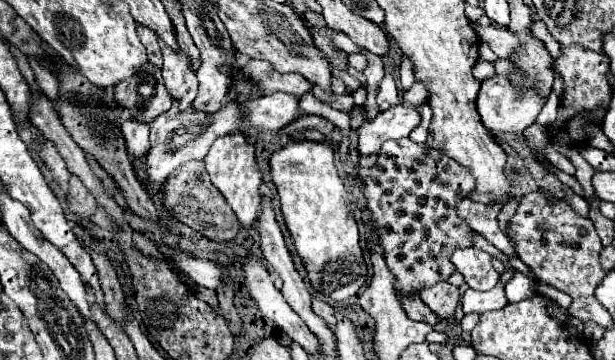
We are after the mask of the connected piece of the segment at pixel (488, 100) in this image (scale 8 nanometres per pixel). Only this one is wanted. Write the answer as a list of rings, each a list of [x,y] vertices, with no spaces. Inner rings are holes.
[[[492,76],[482,82],[480,94],[476,98],[476,108],[488,130],[492,130],[492,132],[524,132],[526,126],[536,122],[536,116],[546,106],[546,102],[548,102],[548,98],[542,94],[532,94],[532,90],[528,90],[528,94],[520,94],[520,90],[510,86],[508,78]]]

